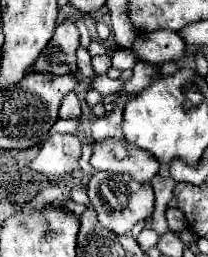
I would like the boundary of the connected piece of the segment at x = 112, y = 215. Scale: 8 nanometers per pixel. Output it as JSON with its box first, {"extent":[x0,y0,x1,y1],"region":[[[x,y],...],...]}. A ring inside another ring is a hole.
{"extent":[88,173,154,235],"region":[[[96,173],[88,183],[90,205],[98,211],[98,219],[104,227],[116,231],[118,235],[128,235],[130,229],[152,215],[154,211],[154,191],[152,185],[140,183],[126,173]]]}

